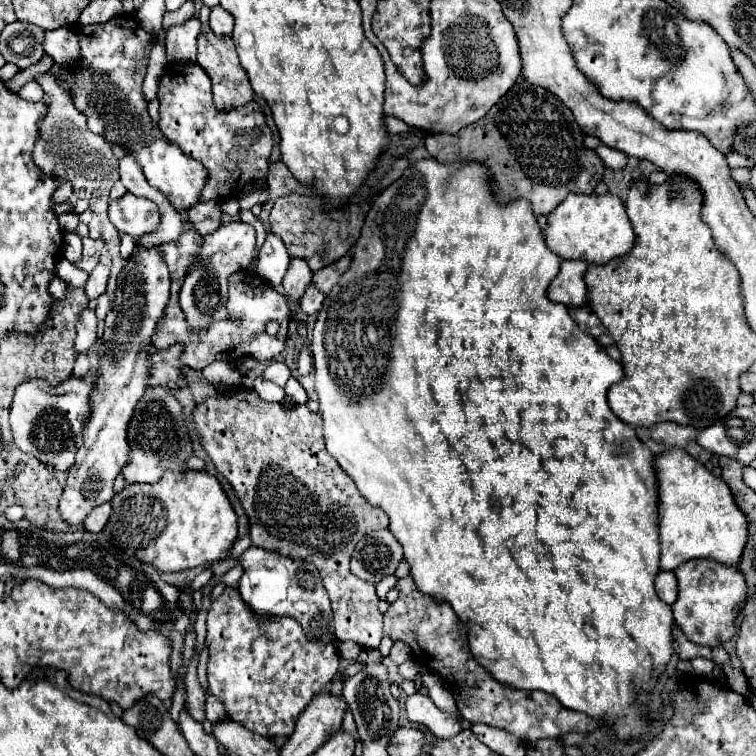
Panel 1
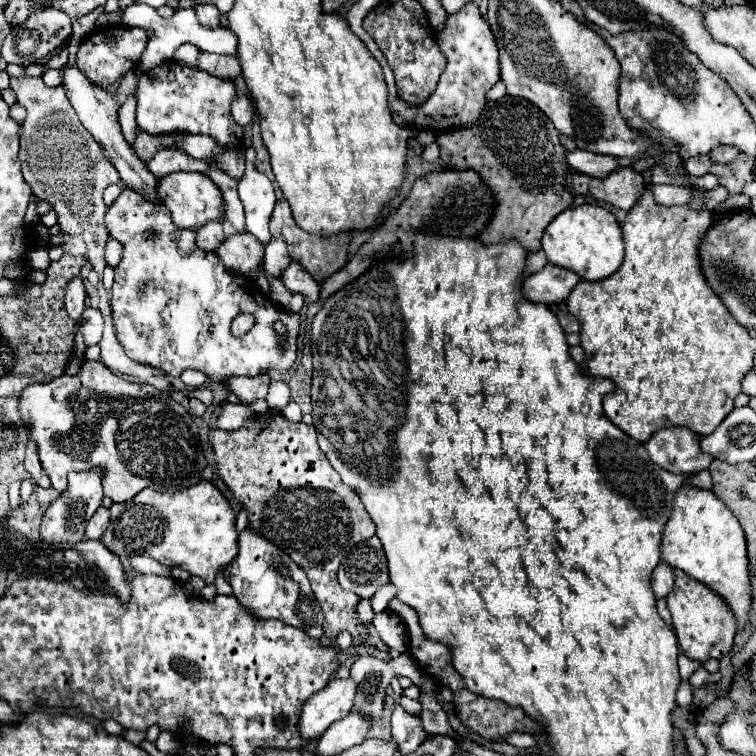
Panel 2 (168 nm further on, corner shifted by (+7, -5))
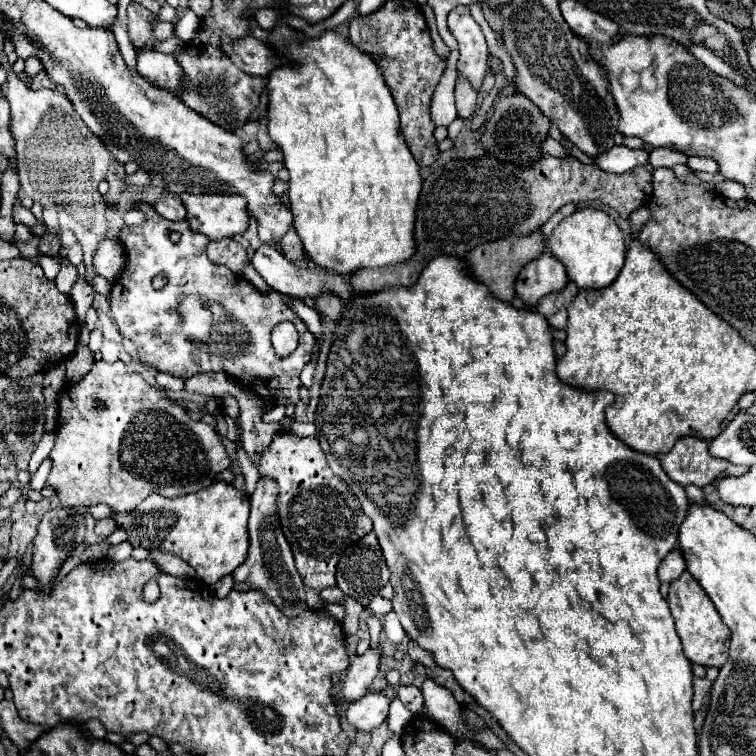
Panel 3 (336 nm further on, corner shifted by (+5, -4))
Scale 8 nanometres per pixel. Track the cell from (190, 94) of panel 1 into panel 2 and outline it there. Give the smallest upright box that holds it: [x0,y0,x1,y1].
[137,60,243,148]

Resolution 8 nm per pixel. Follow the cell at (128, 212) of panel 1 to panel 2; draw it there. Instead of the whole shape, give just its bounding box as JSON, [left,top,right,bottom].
[105,188,301,382]

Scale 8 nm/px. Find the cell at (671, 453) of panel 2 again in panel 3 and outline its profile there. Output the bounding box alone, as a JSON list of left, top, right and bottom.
[659,437,747,489]

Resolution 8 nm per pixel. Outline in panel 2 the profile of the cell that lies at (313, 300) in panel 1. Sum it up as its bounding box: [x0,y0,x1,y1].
[281,262,319,304]

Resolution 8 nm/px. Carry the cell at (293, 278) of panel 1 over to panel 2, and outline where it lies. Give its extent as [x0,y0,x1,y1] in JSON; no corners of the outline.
[263,236,291,278]

